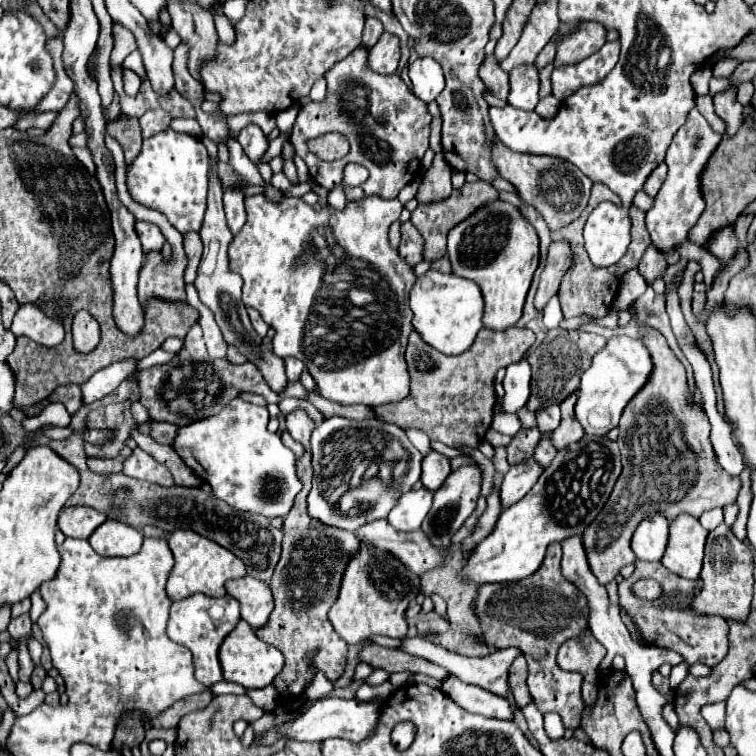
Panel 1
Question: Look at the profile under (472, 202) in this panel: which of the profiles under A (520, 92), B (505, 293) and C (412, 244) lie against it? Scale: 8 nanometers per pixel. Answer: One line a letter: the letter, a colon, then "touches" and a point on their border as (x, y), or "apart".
A: apart
B: touches (464, 219)
C: touches (422, 237)

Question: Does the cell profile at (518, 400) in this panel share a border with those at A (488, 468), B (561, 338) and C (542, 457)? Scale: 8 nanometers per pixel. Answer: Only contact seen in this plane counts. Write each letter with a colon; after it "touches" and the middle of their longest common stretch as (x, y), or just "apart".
A: apart
B: touches (530, 381)
C: apart

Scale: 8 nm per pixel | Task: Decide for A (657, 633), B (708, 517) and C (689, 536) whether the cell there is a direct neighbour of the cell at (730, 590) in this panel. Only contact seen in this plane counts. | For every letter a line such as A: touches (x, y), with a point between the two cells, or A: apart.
A: touches (700, 614)
B: touches (721, 519)
C: touches (701, 568)

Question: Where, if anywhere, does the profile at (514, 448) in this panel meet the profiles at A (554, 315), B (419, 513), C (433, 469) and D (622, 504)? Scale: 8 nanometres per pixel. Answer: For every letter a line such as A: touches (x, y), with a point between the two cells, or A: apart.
A: apart
B: apart
C: apart
D: apart

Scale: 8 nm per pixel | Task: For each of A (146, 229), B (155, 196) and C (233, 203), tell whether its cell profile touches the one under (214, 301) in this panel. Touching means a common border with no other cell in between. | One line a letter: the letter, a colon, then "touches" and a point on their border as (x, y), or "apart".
A: apart
B: touches (206, 196)
C: touches (225, 215)

